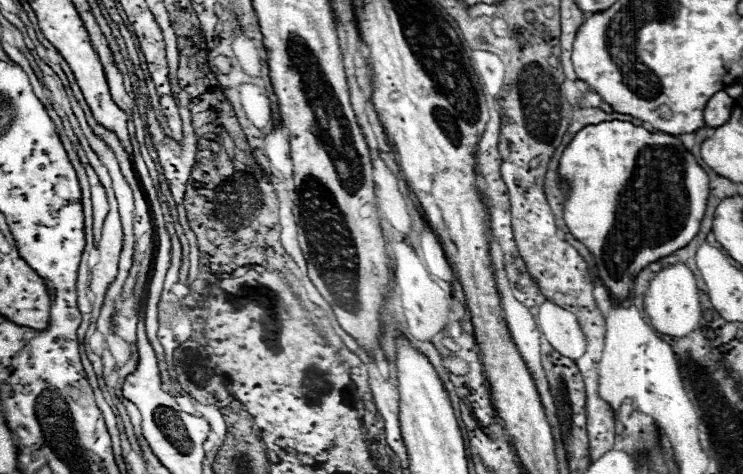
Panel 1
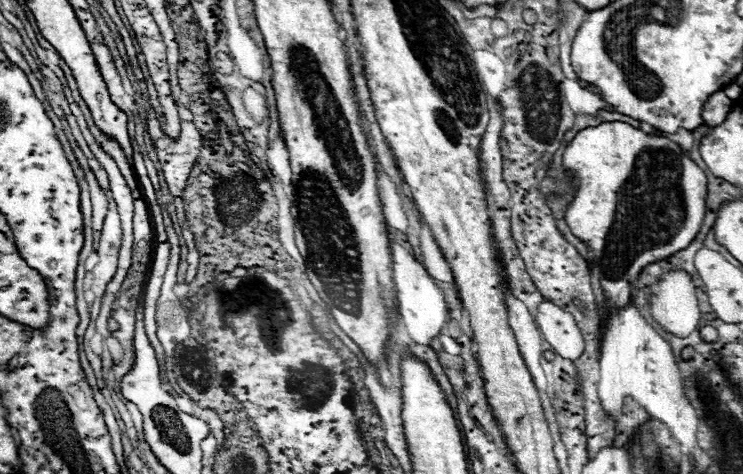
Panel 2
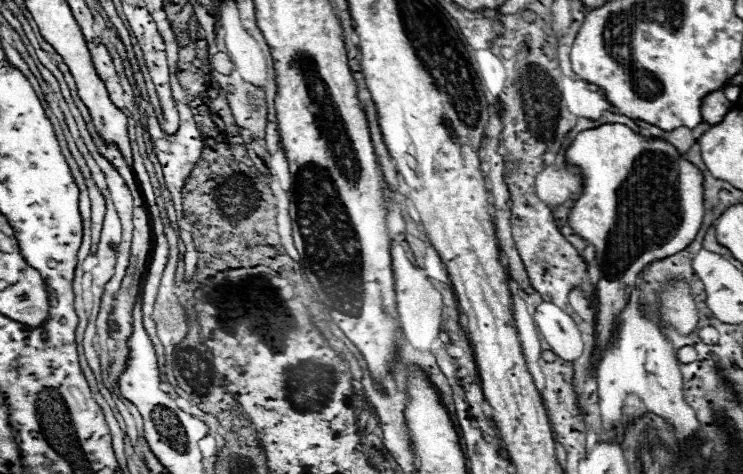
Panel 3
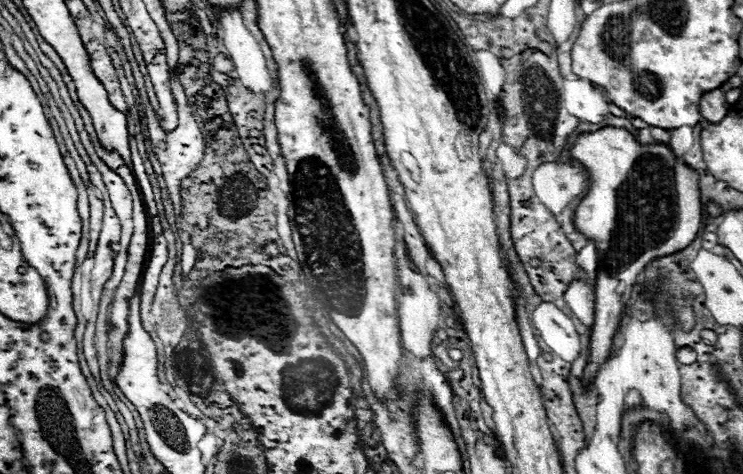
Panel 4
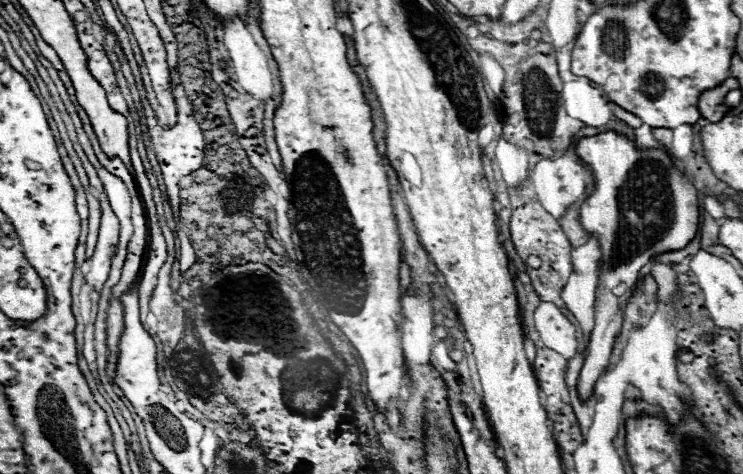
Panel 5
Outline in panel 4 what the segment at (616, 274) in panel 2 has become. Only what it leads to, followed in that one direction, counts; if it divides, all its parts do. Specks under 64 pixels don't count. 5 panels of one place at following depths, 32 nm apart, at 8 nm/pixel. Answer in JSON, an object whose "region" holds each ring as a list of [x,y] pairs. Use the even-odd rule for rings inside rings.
{"region":[[[604,126],[596,132],[580,134],[570,148],[570,156],[582,164],[582,168],[588,172],[588,182],[590,182],[586,196],[576,206],[574,226],[588,240],[592,240],[596,244],[596,250],[600,252],[600,274],[596,282],[596,322],[592,328],[590,362],[584,372],[584,380],[588,382],[596,378],[598,368],[608,358],[612,348],[612,338],[620,326],[620,316],[624,310],[624,294],[618,292],[618,286],[624,282],[632,286],[646,264],[650,264],[656,258],[684,250],[700,230],[704,206],[700,200],[700,186],[698,186],[700,178],[696,170],[692,170],[684,160],[676,158],[676,154],[668,144],[662,142],[642,144],[626,128]]]}

